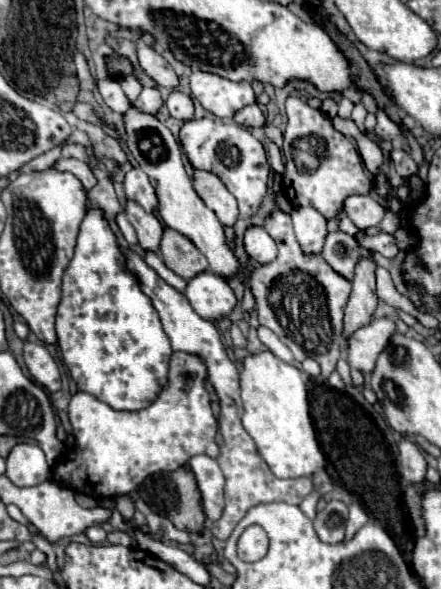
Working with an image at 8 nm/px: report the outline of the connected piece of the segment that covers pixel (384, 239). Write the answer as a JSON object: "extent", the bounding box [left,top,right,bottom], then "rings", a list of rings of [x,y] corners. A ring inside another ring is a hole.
{"extent":[355,231,399,257],"rings":[[[357,231],[355,233],[355,241],[365,247],[367,251],[371,253],[381,253],[383,257],[395,257],[399,253],[397,249],[397,243],[395,243],[395,237],[393,235],[387,235],[387,233],[379,233],[379,235],[367,235],[363,231]]]}

